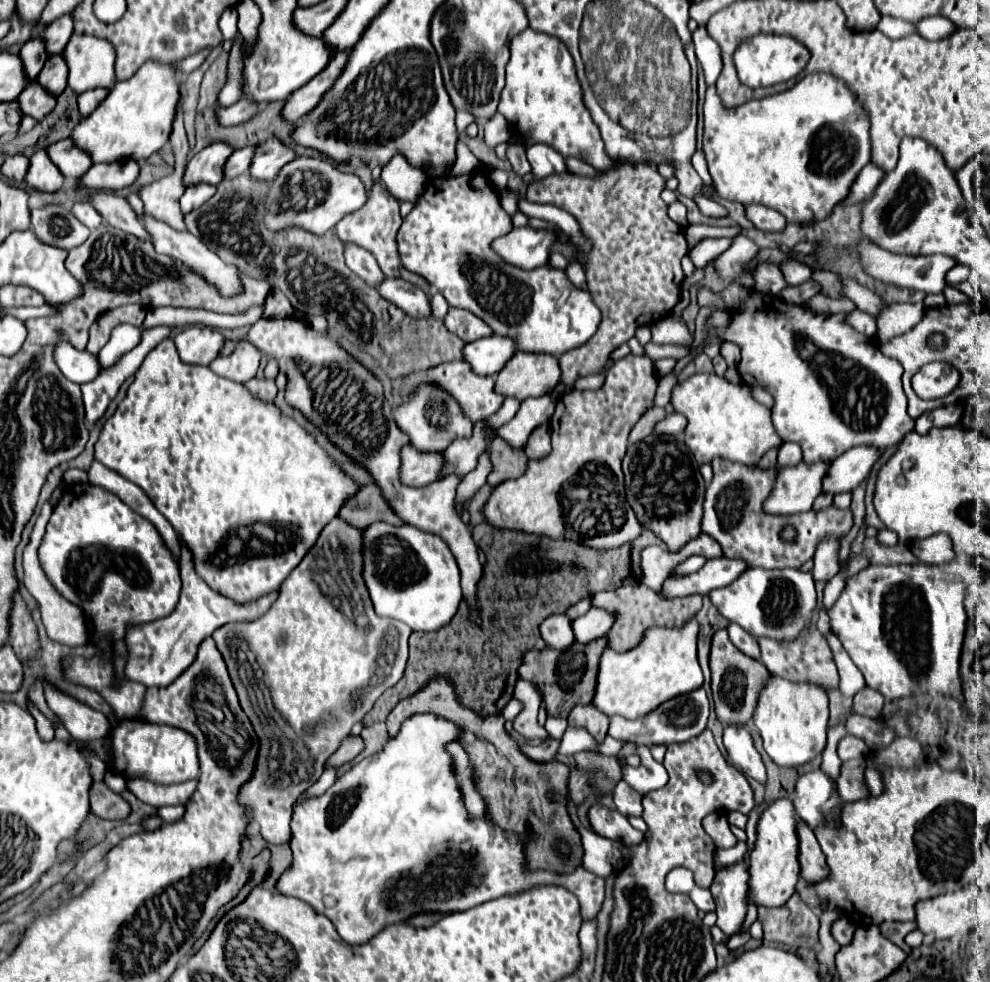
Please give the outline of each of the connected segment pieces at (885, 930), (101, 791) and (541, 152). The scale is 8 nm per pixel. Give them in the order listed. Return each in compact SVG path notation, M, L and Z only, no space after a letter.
M884 922L884 924L880 926L882 934L884 934L888 940L892 940L894 944L898 944L907 954L911 952L911 948L904 944L904 936L906 936L908 932L912 932L912 930L916 930L916 928L918 928L916 922Z
M94 782L90 788L92 812L104 820L124 820L130 816L130 804L116 792L112 792L106 782Z
M532 144L526 148L526 158L532 166L532 174L536 180L542 180L550 174L566 172L566 164L560 152L552 150L552 146L544 144Z

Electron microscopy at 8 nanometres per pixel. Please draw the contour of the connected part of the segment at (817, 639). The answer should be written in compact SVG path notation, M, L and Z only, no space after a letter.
M816 582L817 605L814 609L814 616L812 622L808 625L808 630L798 640L794 640L794 642L776 642L776 640L770 640L770 638L760 638L758 644L760 644L760 650L762 650L760 660L770 670L770 674L788 678L790 682L808 682L808 684L820 686L824 692L828 692L828 690L838 688L838 670L836 670L836 664L834 664L832 650L830 650L828 642L824 640L824 636L820 636L818 628L816 628L818 608L823 606L825 586L826 583L824 582Z

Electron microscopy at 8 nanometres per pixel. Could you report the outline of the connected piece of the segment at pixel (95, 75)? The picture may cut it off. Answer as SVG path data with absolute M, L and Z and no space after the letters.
M72 34L68 46L64 48L64 58L70 68L68 86L78 94L94 88L110 90L114 82L116 50L108 40Z

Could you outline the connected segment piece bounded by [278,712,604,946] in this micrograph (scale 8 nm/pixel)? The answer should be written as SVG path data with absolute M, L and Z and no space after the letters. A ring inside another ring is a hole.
M434 712L414 714L404 720L400 732L394 738L388 738L380 752L348 768L322 796L306 798L296 804L290 822L294 862L278 880L278 892L300 898L318 914L328 916L350 946L370 942L386 926L404 924L408 914L418 914L420 910L436 910L436 914L464 912L472 906L538 884L558 884L568 888L580 900L582 918L596 918L604 902L604 878L586 872L584 866L578 866L570 874L530 870L526 868L524 848L532 840L532 830L514 834L496 826L488 816L470 818L454 776L450 754L446 752L446 746L458 740L460 734L462 730L454 722ZM448 864L454 864L454 874L440 870Z

